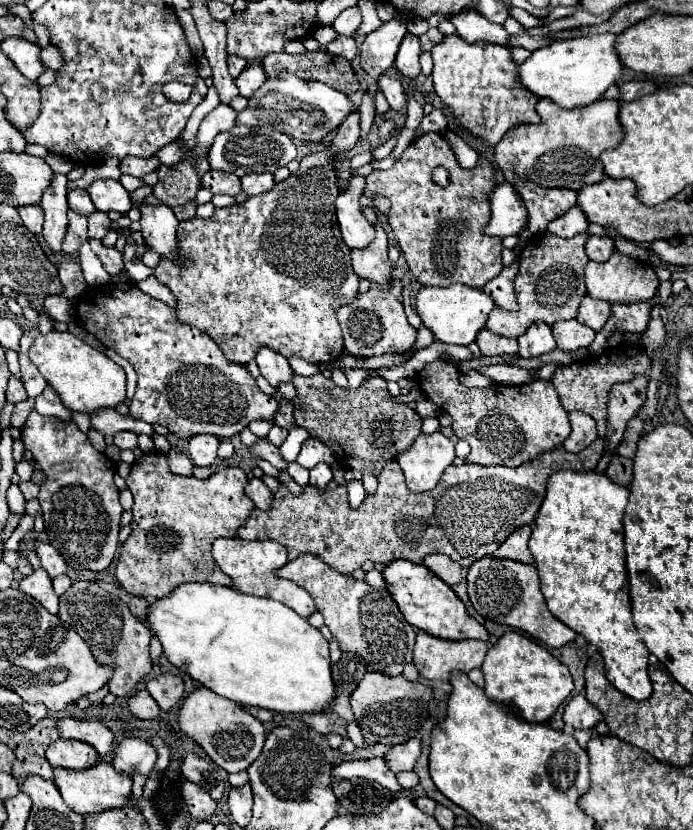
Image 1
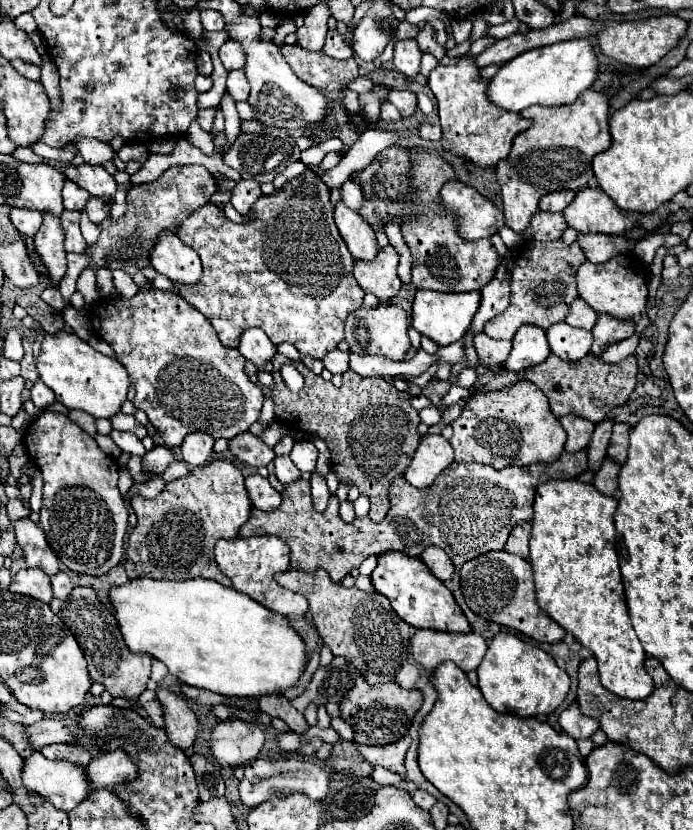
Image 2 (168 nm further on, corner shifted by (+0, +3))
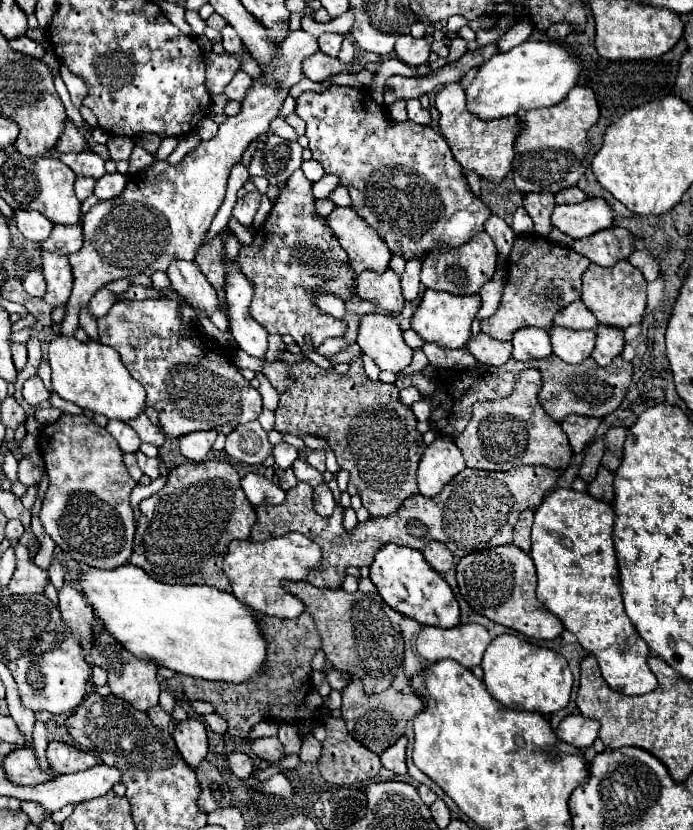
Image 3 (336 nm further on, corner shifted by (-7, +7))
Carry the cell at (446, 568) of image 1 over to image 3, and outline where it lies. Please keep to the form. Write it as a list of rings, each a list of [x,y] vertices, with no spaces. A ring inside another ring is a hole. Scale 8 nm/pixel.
[[[432,540],[428,542],[428,546],[422,550],[426,562],[440,574],[448,572],[452,566],[454,566],[454,558],[452,558],[452,552],[438,540]]]

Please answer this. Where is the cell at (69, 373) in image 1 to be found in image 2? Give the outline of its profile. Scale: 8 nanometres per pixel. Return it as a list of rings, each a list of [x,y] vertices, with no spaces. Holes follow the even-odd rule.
[[[65,330],[47,334],[37,356],[37,370],[39,378],[55,392],[57,402],[71,410],[83,410],[95,418],[111,418],[127,400],[129,376],[123,364],[93,350],[77,334],[69,334]]]

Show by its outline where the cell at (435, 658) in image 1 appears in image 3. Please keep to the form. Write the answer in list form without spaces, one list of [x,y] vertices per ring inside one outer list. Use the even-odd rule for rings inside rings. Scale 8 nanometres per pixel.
[[[460,624],[448,630],[424,626],[416,636],[416,650],[428,662],[450,658],[466,668],[474,668],[482,662],[490,640],[488,630],[480,624]]]

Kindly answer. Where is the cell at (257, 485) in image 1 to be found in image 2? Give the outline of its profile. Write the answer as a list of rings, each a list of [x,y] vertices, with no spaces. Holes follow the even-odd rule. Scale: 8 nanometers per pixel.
[[[251,474],[245,478],[245,486],[247,486],[249,498],[255,508],[269,512],[281,504],[281,494],[269,484],[267,478],[263,478],[259,474]]]

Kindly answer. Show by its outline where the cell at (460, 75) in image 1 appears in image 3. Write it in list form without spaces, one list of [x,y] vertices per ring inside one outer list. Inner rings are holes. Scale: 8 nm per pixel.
[[[458,82],[448,84],[444,90],[438,92],[436,108],[440,112],[438,130],[444,134],[448,146],[454,154],[454,160],[462,168],[462,174],[466,176],[468,172],[476,172],[480,178],[494,182],[494,184],[500,184],[512,168],[514,140],[516,140],[516,134],[522,126],[520,120],[516,116],[500,118],[496,122],[480,122],[480,118],[472,118],[466,110],[464,88],[460,88]]]

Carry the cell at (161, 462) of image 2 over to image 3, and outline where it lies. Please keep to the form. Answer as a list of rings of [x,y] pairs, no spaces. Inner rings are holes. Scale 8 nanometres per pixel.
[[[136,452],[136,456],[138,456],[138,466],[142,468],[142,472],[144,472],[146,476],[150,476],[152,480],[156,480],[156,478],[160,476],[160,472],[158,472],[160,460],[158,460],[158,458],[146,458],[142,452]]]

